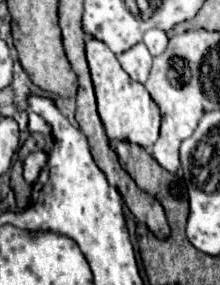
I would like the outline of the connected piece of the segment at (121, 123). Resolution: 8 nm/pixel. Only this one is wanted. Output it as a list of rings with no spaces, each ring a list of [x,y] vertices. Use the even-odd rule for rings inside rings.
[[[87,40],[85,52],[87,52],[91,78],[93,78],[95,96],[97,96],[99,116],[103,120],[109,140],[133,142],[133,144],[143,146],[145,150],[151,150],[159,136],[161,114],[157,104],[145,90],[145,86],[129,78],[129,74],[121,68],[117,56],[103,42]]]

